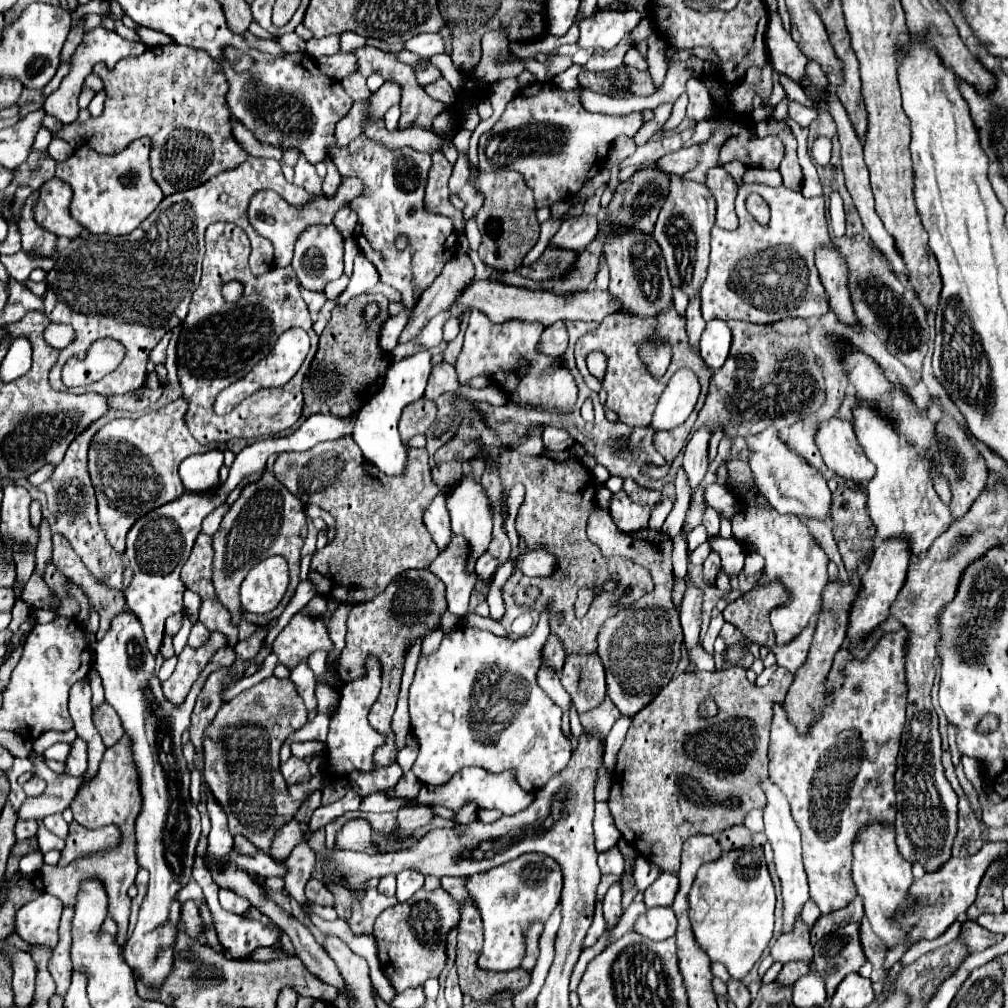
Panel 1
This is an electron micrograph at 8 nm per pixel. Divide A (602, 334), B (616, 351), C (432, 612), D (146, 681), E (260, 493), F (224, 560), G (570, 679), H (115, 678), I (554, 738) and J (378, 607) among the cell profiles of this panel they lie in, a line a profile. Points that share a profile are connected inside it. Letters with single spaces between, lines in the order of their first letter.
A B
C J
D H
E F
G
I

